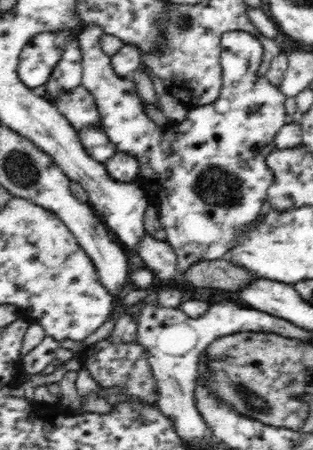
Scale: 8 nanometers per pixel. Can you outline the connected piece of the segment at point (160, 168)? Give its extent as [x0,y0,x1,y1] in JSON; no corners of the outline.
[77,26,286,273]

